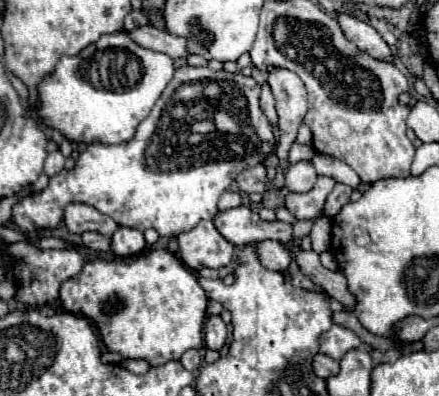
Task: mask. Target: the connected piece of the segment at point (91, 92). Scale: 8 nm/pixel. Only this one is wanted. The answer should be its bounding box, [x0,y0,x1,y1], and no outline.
[37,30,173,144]

